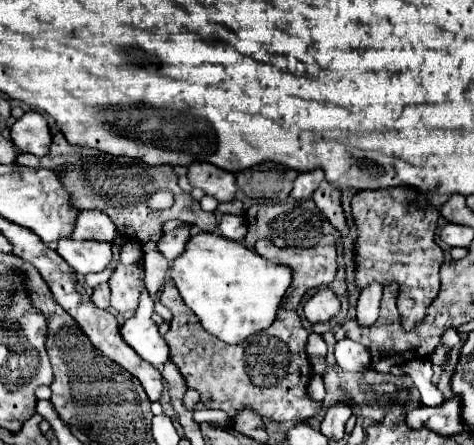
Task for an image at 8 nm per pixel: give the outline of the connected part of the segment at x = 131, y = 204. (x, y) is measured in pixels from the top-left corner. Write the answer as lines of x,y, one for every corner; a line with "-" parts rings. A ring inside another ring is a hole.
57,133
53,137
51,149
45,157
19,153
17,163
25,165
25,167
35,167
35,169
53,169
53,171
65,169
65,173
61,175
61,181
71,191
73,207
77,207
81,211
99,209
99,211
107,213
123,237
133,239
133,241
141,241
143,245
147,245
147,247
143,247
143,253
145,253
143,267
145,267
145,285
147,285
151,297
155,297
157,291
163,287
163,283
167,279
167,271
169,271
169,261
157,251
157,241
163,235
163,231
161,231
163,223
167,219
179,219
179,221
187,221
187,223
197,225
201,231
215,231
215,227
217,227
215,213
203,211
199,201
195,201
189,193
185,193
177,185
177,175
173,173
173,169
169,165
149,167
149,165
129,159
129,157
127,159
113,157
113,155
105,155
101,151
95,151
91,147
69,145
67,139
63,137
63,133
-
159,189
173,189
173,193
175,193
175,205
167,211
151,211
145,205
147,197

